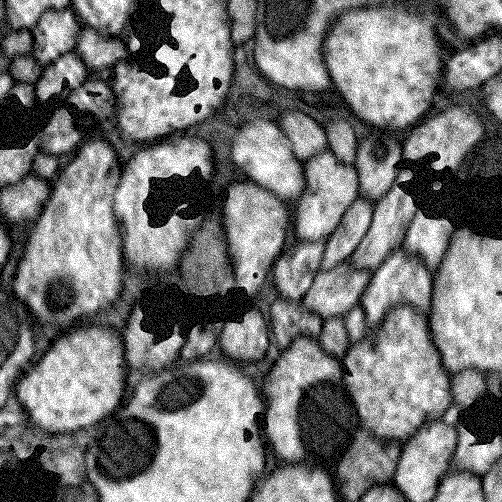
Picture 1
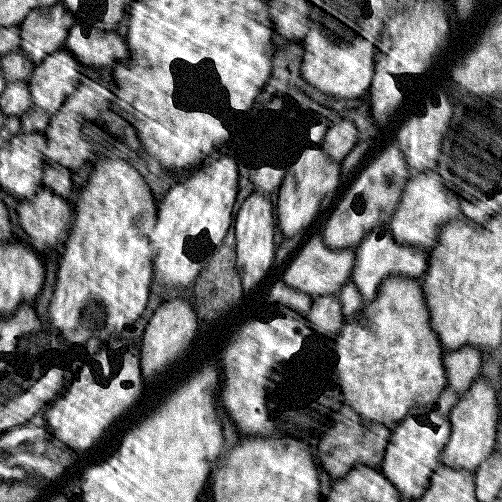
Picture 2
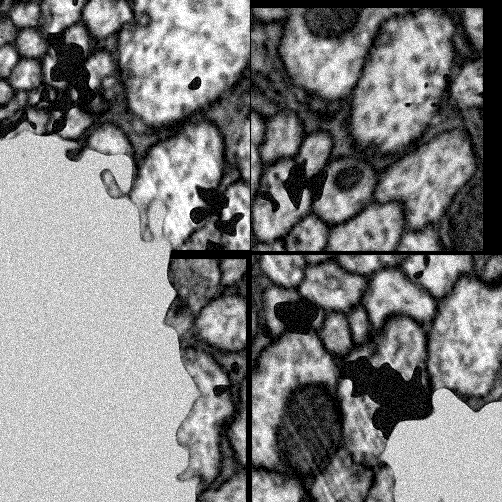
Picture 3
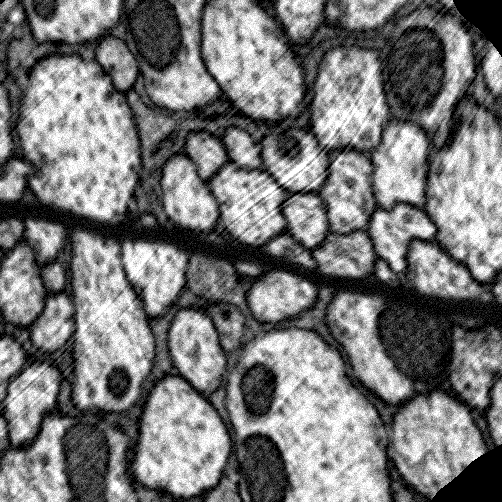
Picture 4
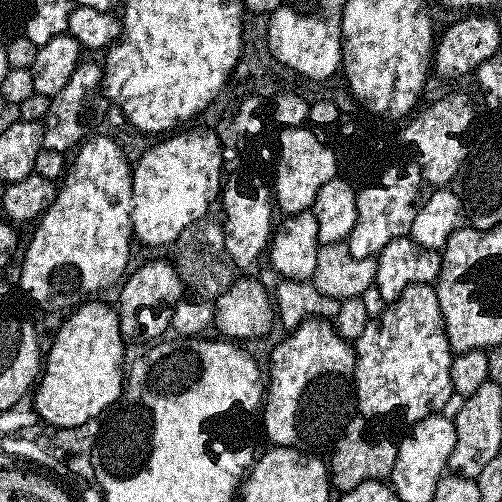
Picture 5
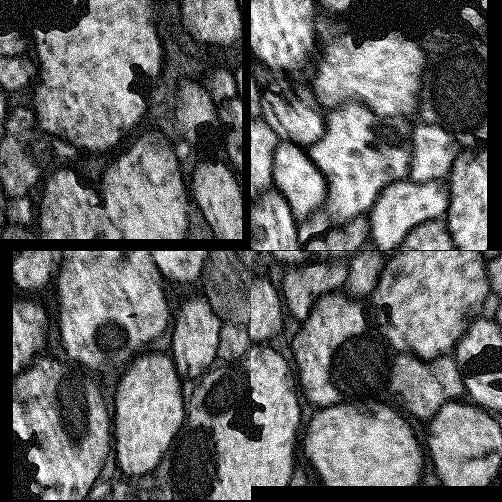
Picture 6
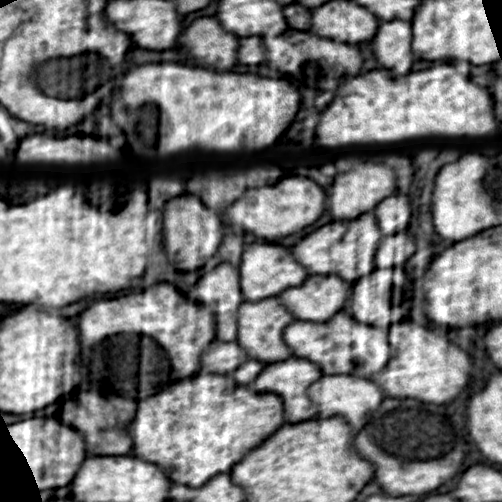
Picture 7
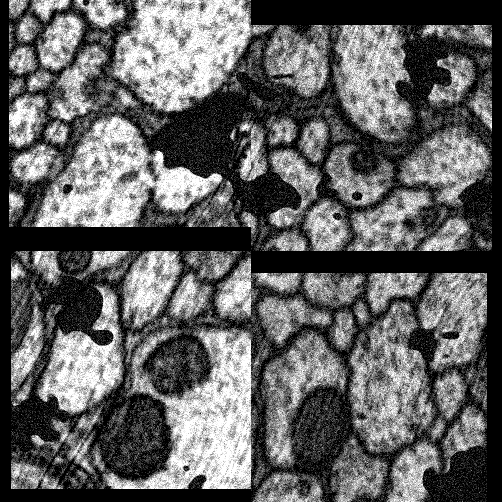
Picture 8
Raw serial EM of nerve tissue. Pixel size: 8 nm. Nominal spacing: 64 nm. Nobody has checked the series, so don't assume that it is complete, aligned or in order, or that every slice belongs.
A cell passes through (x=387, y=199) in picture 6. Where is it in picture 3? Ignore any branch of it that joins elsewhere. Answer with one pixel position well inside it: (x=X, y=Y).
(x=392, y=292)

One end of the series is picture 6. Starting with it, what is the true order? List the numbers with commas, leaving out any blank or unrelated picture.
6, 8, 5, 7, 2, 3, 1, 4

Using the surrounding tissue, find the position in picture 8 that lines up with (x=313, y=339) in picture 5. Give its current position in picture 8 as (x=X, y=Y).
(x=306, y=356)

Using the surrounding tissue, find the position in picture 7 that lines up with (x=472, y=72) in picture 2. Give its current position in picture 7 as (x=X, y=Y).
(x=481, y=418)

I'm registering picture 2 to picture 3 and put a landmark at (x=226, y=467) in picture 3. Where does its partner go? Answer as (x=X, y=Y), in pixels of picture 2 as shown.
(x=229, y=441)

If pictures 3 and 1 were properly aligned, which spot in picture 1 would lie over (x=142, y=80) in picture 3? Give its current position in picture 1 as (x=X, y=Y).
(x=134, y=105)

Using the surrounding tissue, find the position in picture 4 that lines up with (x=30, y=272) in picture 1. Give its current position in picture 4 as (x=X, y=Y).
(x=84, y=380)

